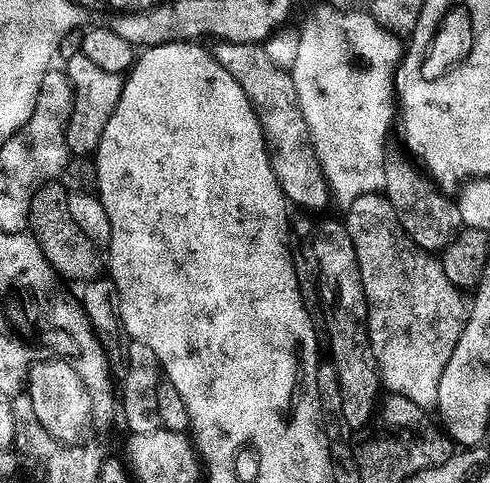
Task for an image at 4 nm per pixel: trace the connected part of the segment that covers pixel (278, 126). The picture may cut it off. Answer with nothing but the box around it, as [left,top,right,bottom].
[216,42,329,210]

